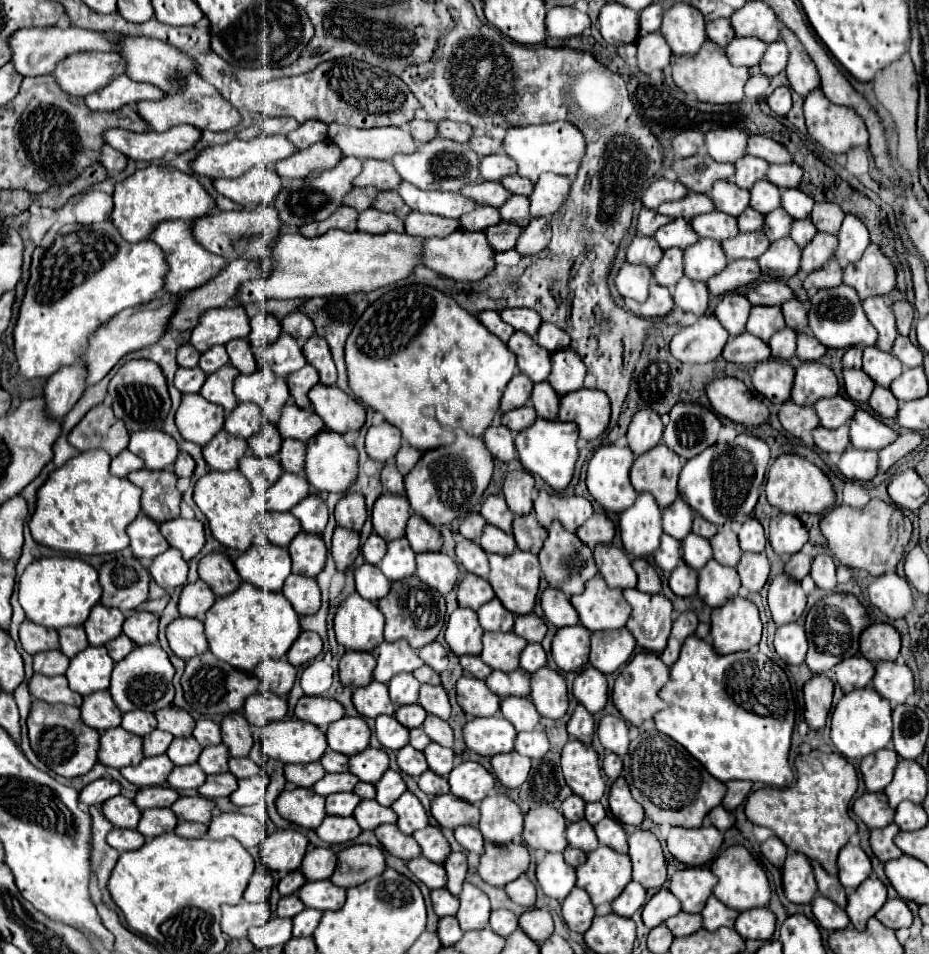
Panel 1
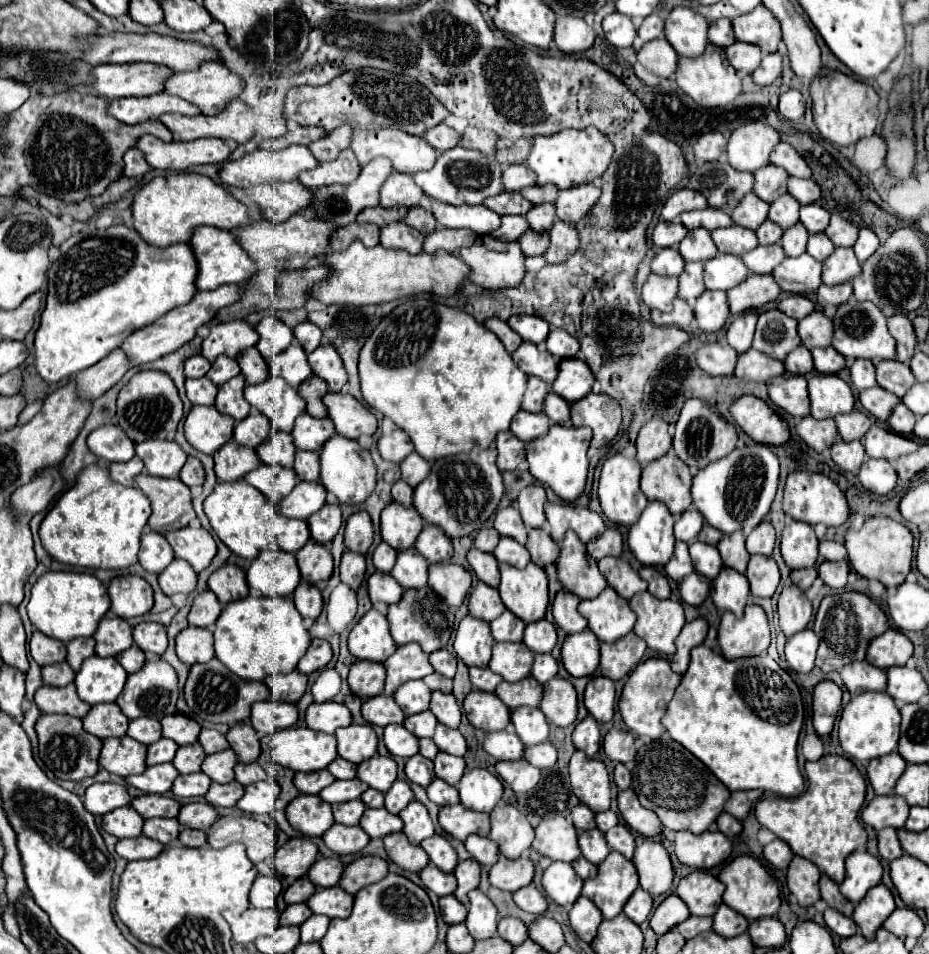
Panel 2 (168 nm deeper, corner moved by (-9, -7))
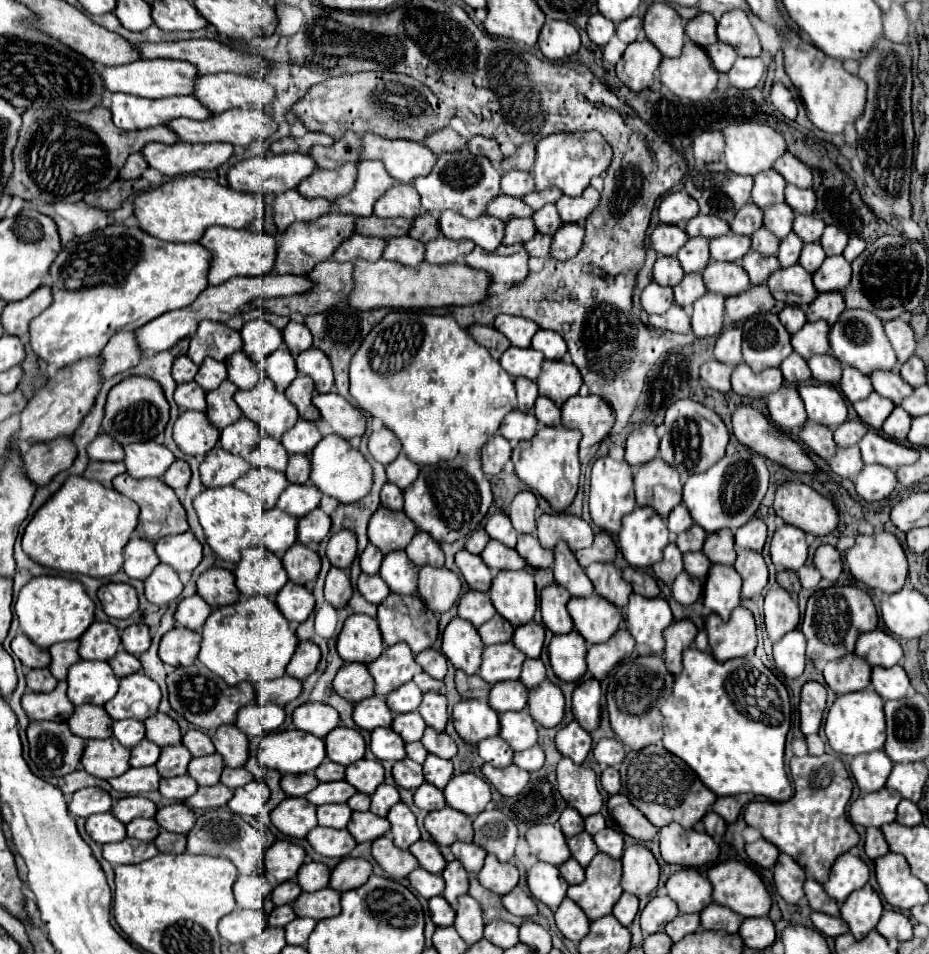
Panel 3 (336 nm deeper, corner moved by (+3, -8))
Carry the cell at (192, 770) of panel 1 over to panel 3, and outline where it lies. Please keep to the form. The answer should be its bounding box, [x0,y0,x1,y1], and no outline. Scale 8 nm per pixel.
[160,775,198,801]

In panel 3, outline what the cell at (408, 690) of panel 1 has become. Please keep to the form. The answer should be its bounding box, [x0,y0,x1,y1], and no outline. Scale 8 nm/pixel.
[386,681,422,715]

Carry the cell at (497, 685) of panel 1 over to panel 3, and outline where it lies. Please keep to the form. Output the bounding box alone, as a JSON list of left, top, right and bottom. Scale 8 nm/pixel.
[488,681,528,713]

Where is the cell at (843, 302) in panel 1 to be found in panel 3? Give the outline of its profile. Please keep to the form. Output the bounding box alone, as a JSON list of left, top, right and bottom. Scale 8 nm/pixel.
[830,309,896,375]

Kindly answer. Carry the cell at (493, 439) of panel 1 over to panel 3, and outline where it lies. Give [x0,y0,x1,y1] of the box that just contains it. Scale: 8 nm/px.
[480,435,512,477]

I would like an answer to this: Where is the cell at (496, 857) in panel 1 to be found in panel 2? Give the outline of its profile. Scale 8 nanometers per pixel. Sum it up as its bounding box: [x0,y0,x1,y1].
[490,854,534,892]

